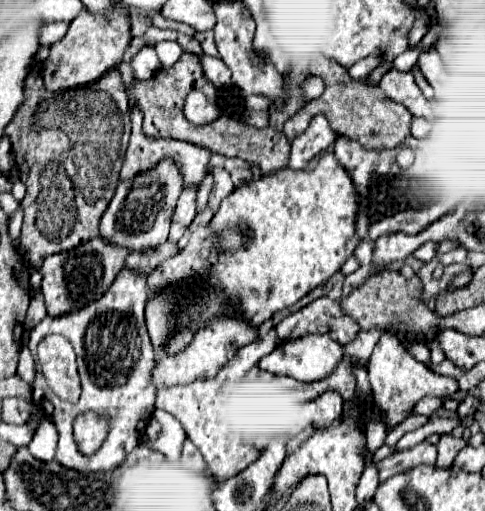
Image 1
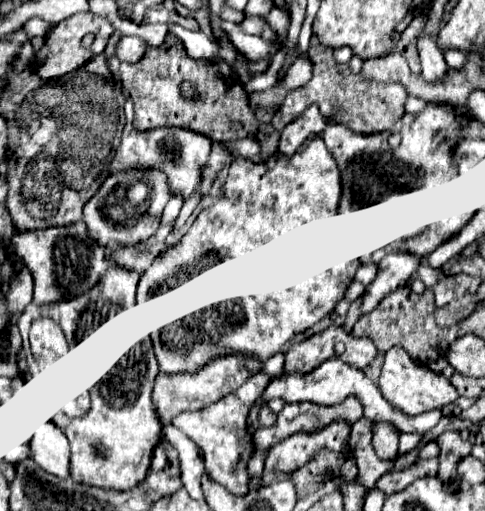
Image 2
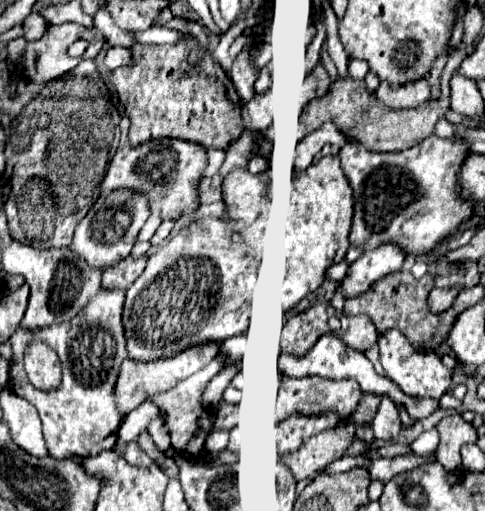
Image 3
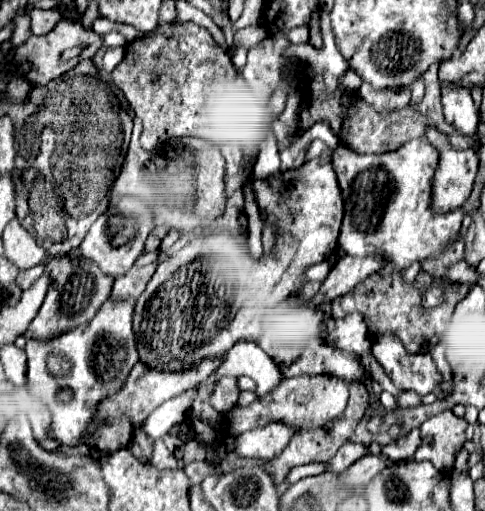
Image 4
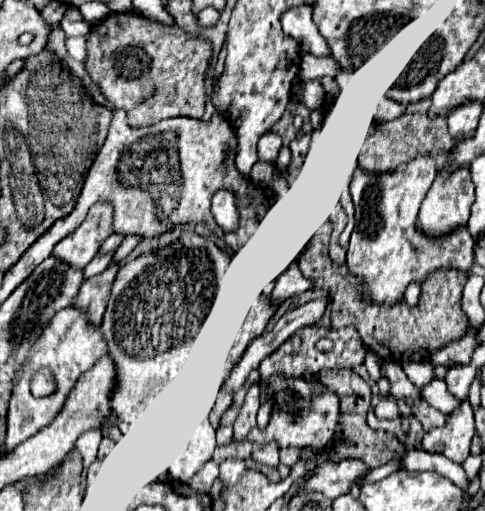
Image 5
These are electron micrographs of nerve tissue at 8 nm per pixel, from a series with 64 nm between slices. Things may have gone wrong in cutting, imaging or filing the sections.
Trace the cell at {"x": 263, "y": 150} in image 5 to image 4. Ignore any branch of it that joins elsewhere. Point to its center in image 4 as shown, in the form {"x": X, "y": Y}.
{"x": 293, "y": 157}

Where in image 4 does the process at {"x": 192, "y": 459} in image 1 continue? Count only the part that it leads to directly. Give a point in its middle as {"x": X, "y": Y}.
{"x": 249, "y": 494}

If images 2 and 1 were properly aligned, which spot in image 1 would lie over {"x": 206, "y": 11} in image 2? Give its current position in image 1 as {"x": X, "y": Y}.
{"x": 215, "y": 27}

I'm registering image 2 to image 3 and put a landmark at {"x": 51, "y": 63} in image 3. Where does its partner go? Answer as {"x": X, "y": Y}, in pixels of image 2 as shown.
{"x": 55, "y": 57}

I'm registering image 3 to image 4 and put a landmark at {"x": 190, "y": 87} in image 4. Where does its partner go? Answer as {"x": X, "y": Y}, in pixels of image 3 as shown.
{"x": 180, "y": 87}

